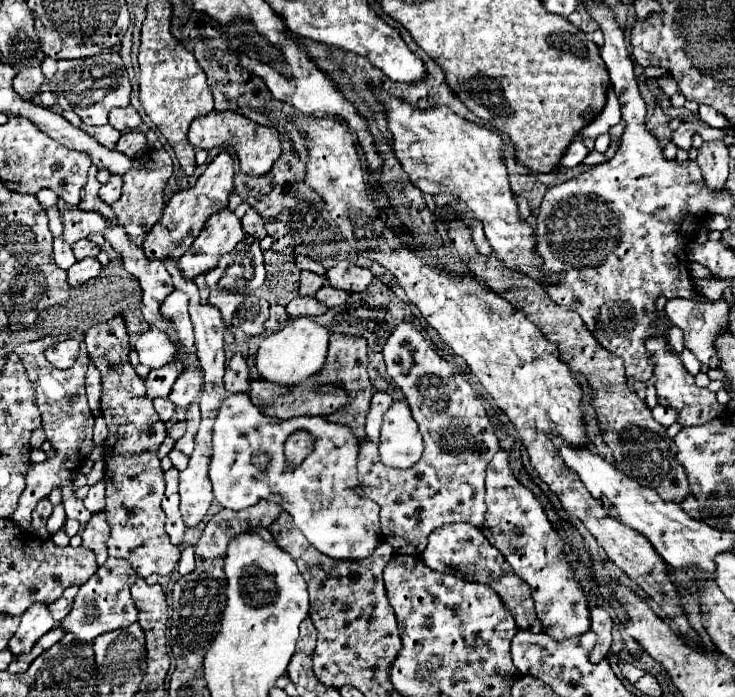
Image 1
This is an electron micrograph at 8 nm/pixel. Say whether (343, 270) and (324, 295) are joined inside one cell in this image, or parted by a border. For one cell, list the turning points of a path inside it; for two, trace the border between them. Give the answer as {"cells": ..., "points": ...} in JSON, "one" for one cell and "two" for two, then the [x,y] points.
{"cells":"two","points":[[326,283],[330,284],[332,287],[334,287],[334,289],[341,289],[342,291],[345,291],[347,294],[349,294]]}

